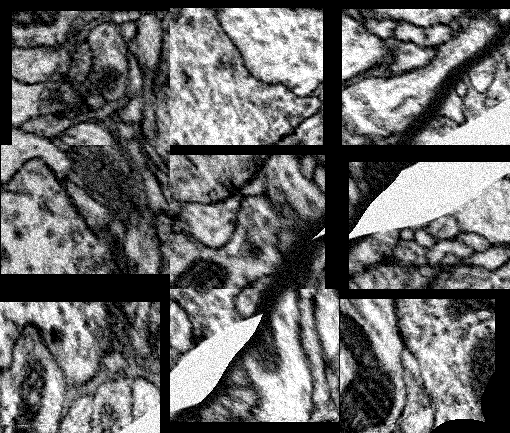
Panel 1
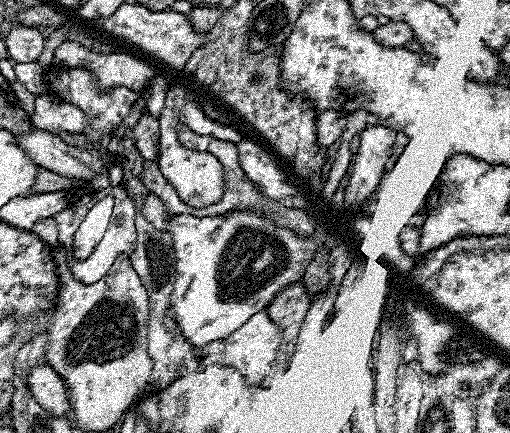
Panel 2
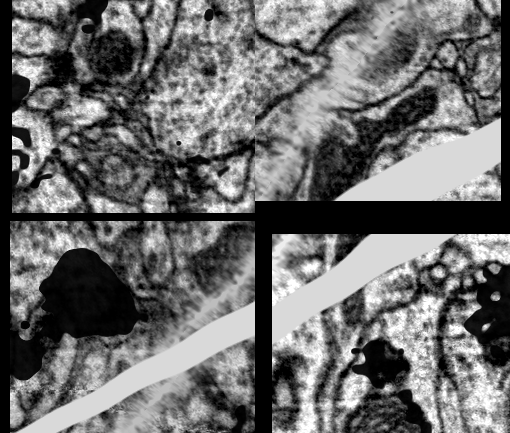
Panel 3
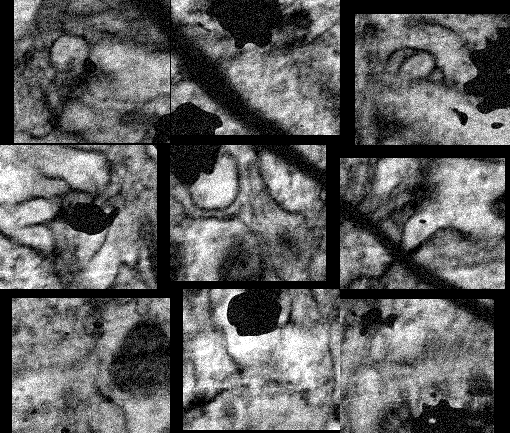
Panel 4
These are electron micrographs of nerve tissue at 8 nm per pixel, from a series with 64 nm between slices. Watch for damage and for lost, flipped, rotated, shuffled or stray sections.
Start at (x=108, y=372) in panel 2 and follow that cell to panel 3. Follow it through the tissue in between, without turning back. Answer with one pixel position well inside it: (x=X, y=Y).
(x=385, y=410)

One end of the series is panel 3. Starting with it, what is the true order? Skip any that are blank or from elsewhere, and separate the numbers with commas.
3, 1, 4, 2

